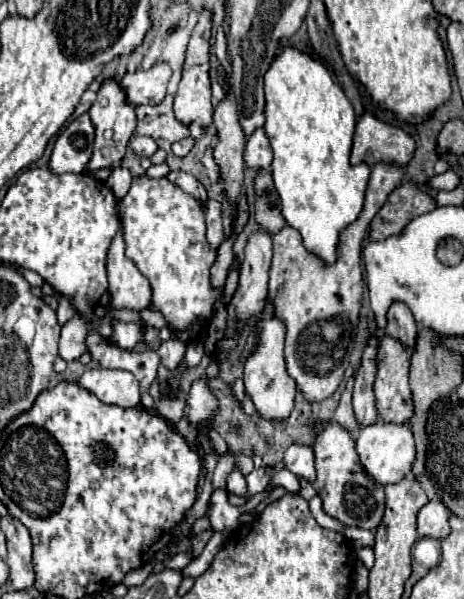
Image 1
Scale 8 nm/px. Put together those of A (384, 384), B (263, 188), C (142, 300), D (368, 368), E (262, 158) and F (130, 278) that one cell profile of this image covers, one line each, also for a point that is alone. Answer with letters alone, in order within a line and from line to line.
A
B
C F
D
E

